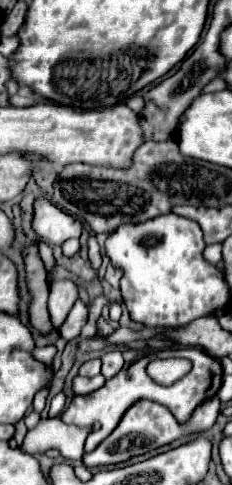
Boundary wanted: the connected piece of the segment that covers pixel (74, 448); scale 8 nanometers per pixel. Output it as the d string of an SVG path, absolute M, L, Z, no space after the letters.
M44 418L36 428L28 430L22 450L28 454L56 448L66 460L82 460L86 428L64 424L60 418Z

